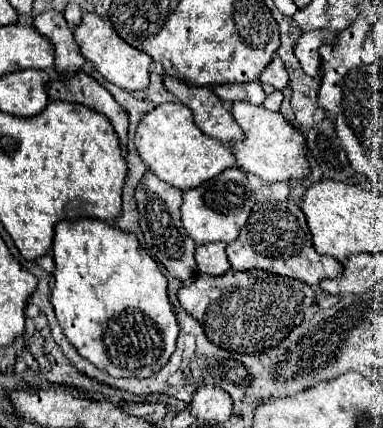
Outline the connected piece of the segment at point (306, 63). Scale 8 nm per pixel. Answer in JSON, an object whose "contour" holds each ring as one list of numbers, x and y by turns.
{"contour":[[309,31,303,33,295,45,295,57,299,59,303,71,309,77,319,77,321,75,321,59,319,59,319,47,321,45,333,45,335,43,335,33,331,33,331,39,327,37,329,31]]}

